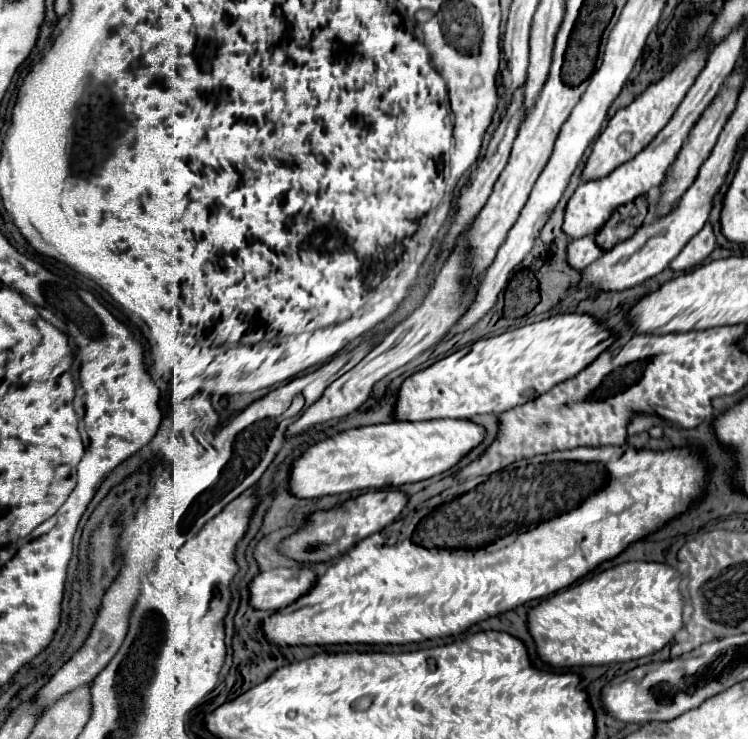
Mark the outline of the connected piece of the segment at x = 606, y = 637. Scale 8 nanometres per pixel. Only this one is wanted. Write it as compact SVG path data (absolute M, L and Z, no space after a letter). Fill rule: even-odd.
M626 562L614 568L608 568L592 578L584 578L582 582L542 600L536 608L528 612L530 634L534 636L536 650L540 658L558 668L570 666L602 666L612 662L628 662L660 652L668 642L674 640L676 632L684 626L682 610L684 598L680 592L682 574L660 562Z

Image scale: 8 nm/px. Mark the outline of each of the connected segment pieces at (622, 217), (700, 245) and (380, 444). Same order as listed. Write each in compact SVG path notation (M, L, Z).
M640 196L634 202L618 206L612 212L612 218L604 224L604 230L596 234L596 244L602 250L610 250L614 244L630 238L642 224L648 214L648 196Z
M706 222L704 228L682 248L682 252L670 262L672 270L686 270L698 266L716 246L716 236L712 230L712 222Z
M424 420L424 422L384 422L352 428L326 438L304 452L290 472L290 490L298 498L318 498L366 488L398 488L408 482L426 480L452 470L460 460L480 446L486 428L472 420Z

